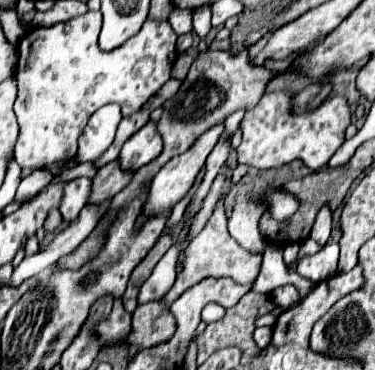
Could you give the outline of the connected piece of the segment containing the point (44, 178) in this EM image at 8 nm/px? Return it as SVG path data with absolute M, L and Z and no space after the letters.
M35 170L21 181L17 191L22 191L22 187L25 191L40 191L45 185L48 185L53 178L52 173L47 170Z

